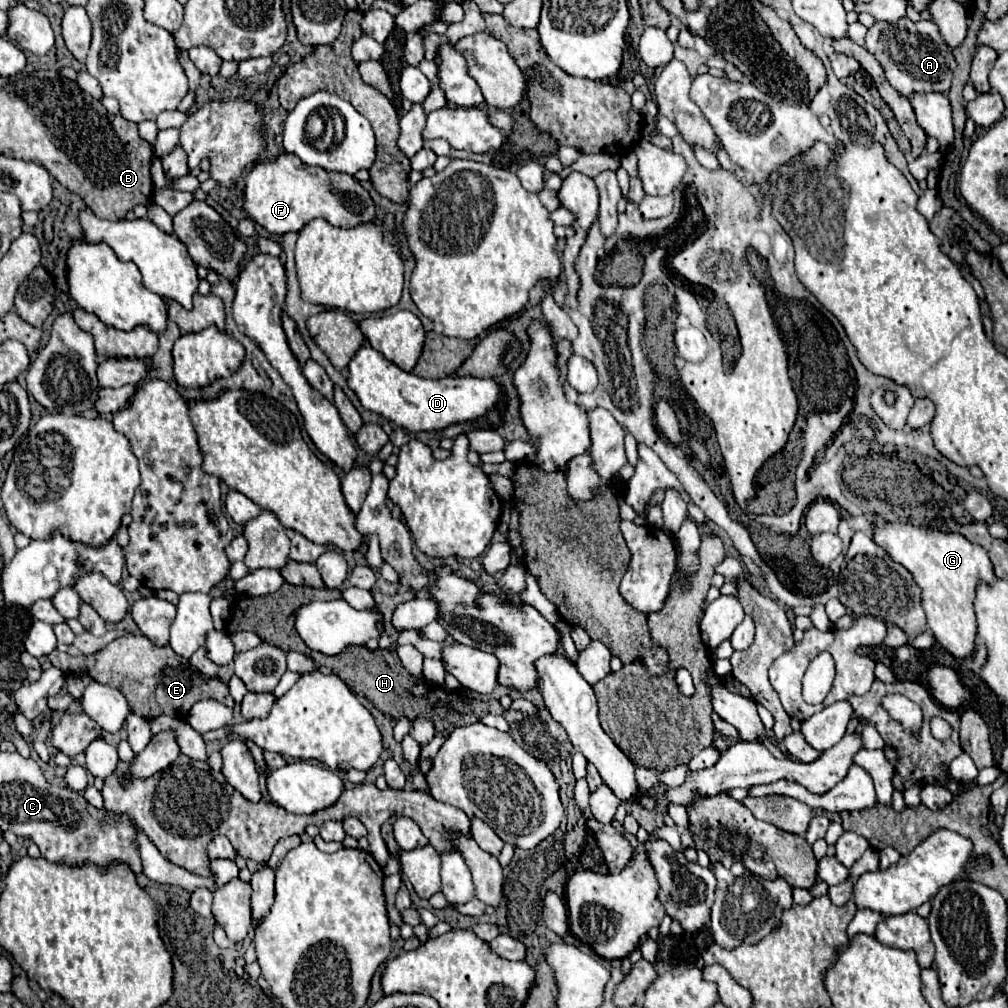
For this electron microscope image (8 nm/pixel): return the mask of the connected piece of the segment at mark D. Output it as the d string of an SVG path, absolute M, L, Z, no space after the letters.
M363 344L355 358L349 362L347 382L349 388L357 394L363 408L385 416L395 426L409 432L435 432L451 424L481 418L499 400L499 384L495 380L479 380L471 376L427 380L415 376L413 372L401 370L369 344Z

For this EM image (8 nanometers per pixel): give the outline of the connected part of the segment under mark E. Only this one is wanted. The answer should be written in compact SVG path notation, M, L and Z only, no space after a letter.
M123 636L113 640L109 646L103 650L91 654L91 656L79 656L73 658L65 652L53 650L49 656L53 666L61 668L65 674L67 672L87 672L93 680L101 684L109 684L115 688L121 688L125 692L131 712L145 718L153 720L161 714L185 720L191 706L199 700L213 698L223 704L231 700L231 706L235 704L233 698L229 698L229 688L223 684L219 678L205 678L201 672L197 672L189 660L183 656L177 656L169 646L155 646L147 636Z

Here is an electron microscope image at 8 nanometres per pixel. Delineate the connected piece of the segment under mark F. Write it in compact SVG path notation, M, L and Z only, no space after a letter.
M281 154L275 162L261 162L251 168L245 182L245 210L267 232L279 236L299 232L315 218L323 218L339 228L375 222L375 202L353 176L307 166L297 156L289 154Z

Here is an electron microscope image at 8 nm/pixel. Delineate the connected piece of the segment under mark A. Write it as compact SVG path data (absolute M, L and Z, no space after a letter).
M901 18L901 22L893 24L875 22L867 30L865 48L881 62L887 80L903 96L911 96L913 92L947 92L951 86L953 54L931 20L911 22L909 18Z

